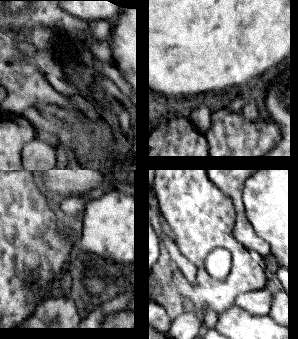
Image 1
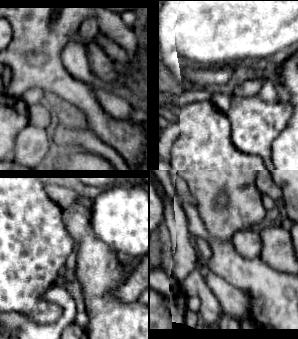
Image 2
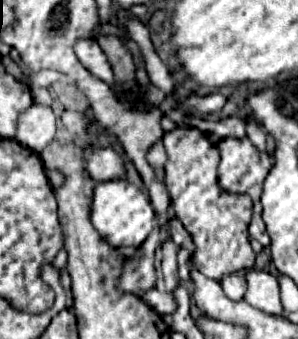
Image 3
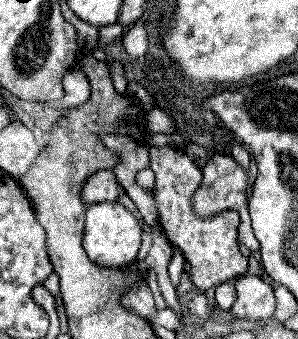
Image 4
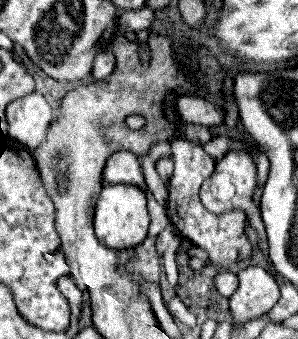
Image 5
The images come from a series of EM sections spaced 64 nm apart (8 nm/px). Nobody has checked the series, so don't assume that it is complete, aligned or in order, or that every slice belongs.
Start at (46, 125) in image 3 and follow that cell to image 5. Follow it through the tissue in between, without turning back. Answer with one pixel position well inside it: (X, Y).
(28, 118)

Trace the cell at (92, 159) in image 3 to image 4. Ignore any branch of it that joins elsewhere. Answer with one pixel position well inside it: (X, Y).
(103, 186)

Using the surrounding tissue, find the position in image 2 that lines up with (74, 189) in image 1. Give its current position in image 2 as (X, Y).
(78, 182)

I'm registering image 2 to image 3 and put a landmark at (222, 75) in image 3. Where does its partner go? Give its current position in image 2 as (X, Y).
(230, 42)

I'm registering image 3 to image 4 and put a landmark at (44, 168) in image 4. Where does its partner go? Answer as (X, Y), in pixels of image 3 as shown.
(59, 144)

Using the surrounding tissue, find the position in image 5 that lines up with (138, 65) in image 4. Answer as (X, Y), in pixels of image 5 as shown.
(165, 48)

